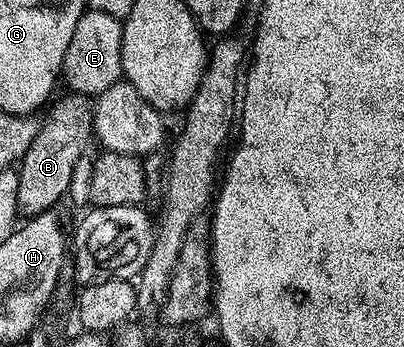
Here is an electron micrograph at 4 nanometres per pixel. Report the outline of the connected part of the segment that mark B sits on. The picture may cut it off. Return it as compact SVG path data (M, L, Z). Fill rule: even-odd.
M70 92L66 96L59 95L49 105L50 113L46 121L41 121L36 138L32 146L22 155L20 171L18 172L18 207L23 217L29 218L39 216L42 212L51 211L58 199L65 197L70 190L72 182L72 170L76 170L76 162L84 155L87 155L90 140L92 144L92 133L94 130L94 100L91 97L83 96L80 92Z

